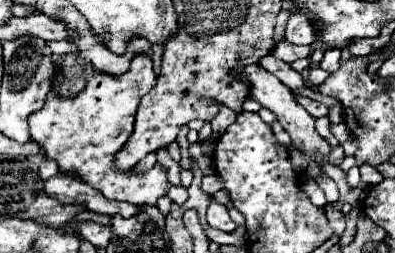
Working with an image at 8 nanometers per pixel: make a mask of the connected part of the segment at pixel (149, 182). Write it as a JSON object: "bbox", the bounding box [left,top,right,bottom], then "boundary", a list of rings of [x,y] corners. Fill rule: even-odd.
{"bbox":[28,53,170,205],"boundary":[[[136,53],[130,63],[130,71],[122,75],[106,75],[102,71],[94,71],[90,63],[82,69],[82,73],[86,81],[82,93],[74,97],[60,97],[50,91],[44,107],[30,115],[28,121],[32,139],[42,145],[46,157],[54,159],[60,165],[60,173],[78,173],[106,199],[128,201],[132,205],[156,205],[156,199],[166,195],[170,189],[166,171],[160,165],[154,165],[154,169],[144,175],[112,169],[114,153],[124,147],[134,129],[134,115],[140,99],[156,83],[152,59]]]}

